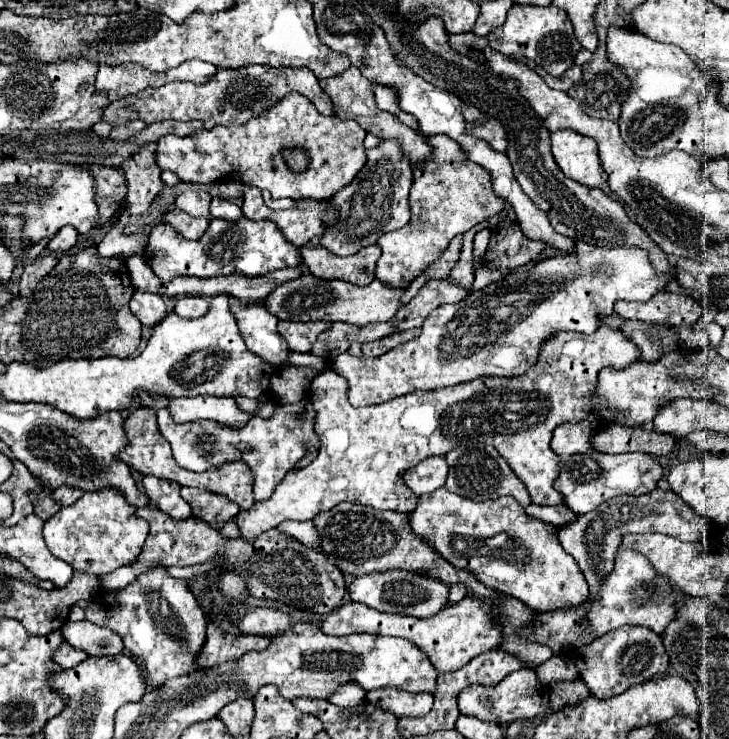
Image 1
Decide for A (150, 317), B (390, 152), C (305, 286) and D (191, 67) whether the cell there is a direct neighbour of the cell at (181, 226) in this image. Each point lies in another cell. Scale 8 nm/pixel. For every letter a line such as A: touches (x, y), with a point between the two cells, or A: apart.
A: apart
B: apart
C: apart
D: apart

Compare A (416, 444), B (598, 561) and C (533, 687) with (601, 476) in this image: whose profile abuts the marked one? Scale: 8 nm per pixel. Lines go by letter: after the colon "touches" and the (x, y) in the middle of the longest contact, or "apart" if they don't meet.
A: touches (558, 456)
B: touches (614, 498)
C: apart

